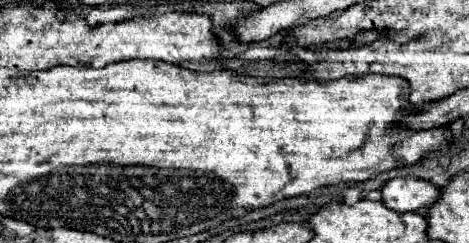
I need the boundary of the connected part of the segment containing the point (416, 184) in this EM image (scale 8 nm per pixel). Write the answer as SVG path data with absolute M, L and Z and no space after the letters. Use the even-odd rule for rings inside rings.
M393 178L381 188L383 204L397 212L411 212L431 206L439 198L439 188L419 178Z

